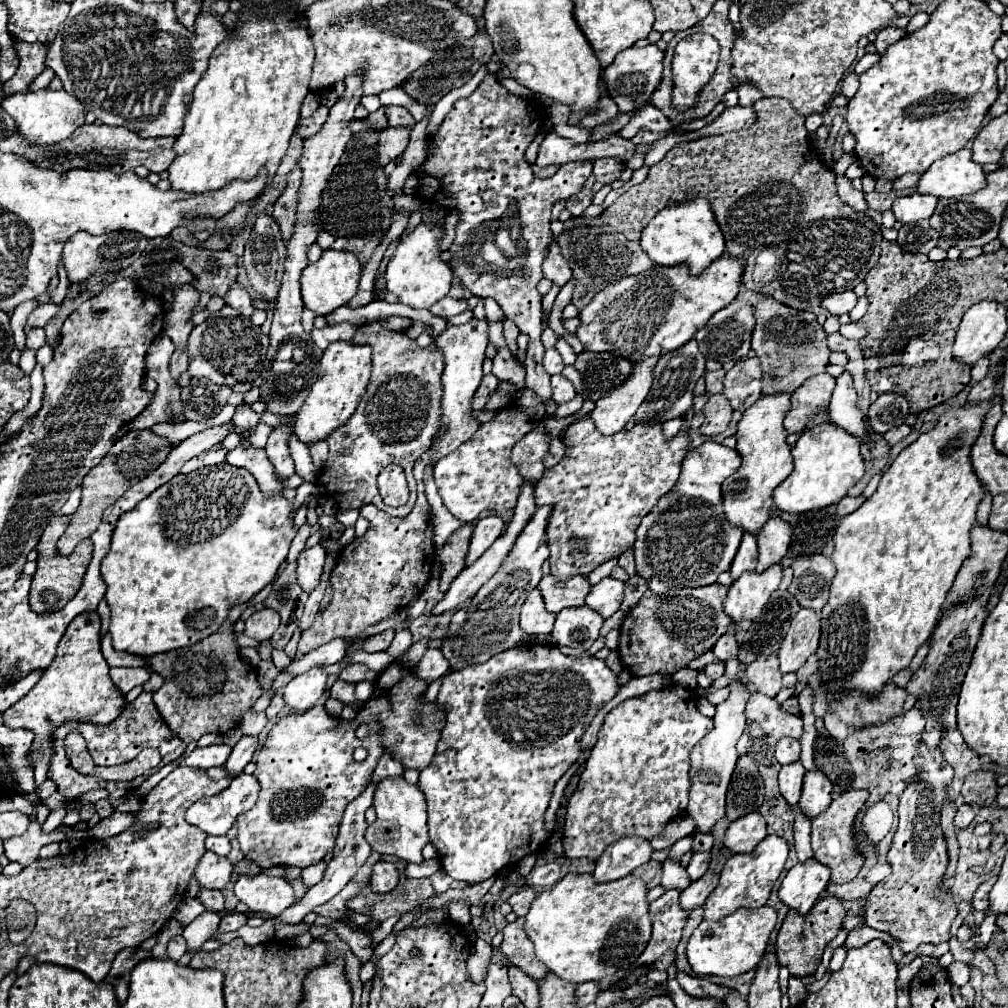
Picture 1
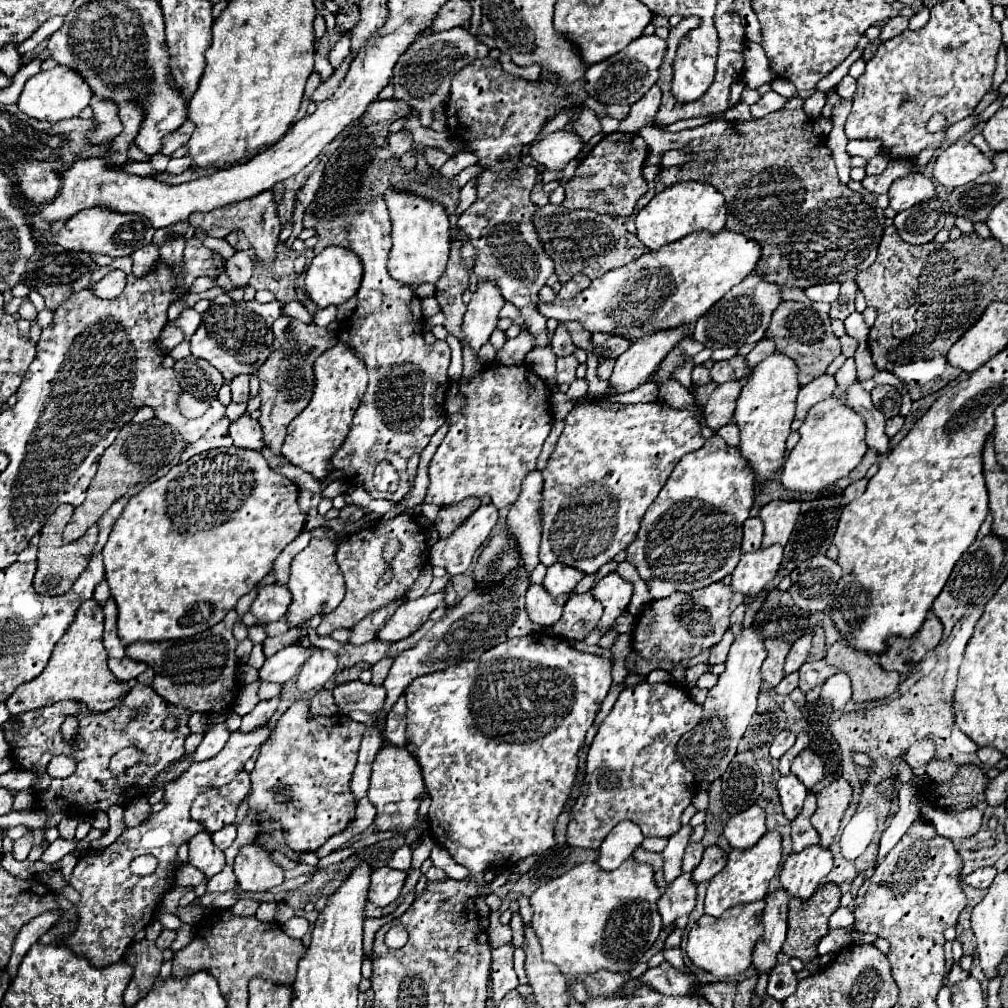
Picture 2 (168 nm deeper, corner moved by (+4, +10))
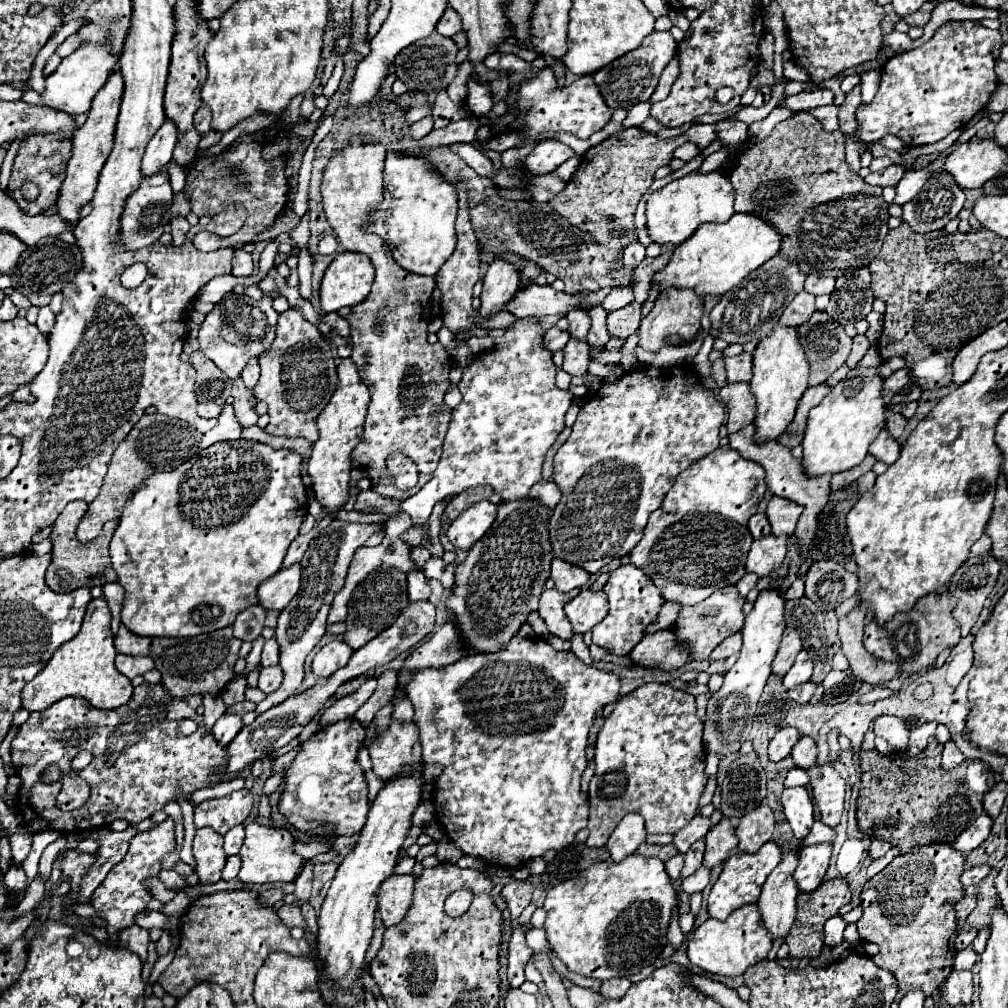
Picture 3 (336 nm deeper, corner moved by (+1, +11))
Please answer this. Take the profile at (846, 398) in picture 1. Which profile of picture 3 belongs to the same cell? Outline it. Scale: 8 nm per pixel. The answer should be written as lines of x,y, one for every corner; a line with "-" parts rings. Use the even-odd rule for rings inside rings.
887,429
881,431
881,435
871,443
869,447
869,453
877,459
877,461
883,461
887,465
895,463
899,459
899,453
901,453
901,445
889,435

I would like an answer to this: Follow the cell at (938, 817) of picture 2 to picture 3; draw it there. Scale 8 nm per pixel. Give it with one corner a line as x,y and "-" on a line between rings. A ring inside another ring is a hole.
985,813
979,815
977,821
957,837
957,843
953,847
957,851
961,851
963,855
967,855
969,851
977,849
987,839
987,835
991,833
991,825
993,825
993,819
989,815
985,815

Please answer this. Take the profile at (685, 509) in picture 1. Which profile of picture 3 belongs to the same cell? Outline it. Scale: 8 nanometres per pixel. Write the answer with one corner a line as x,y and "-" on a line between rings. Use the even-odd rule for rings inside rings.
729,445
719,447
677,477
661,509
651,513
643,539
629,555
631,563
653,579
667,601
681,605
697,605
717,589
735,585
747,573
745,557
753,541
747,519
757,513
765,491
761,465
743,459

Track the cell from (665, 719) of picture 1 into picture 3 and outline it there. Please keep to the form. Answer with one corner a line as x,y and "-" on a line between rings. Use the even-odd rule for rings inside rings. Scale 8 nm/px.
645,683
629,695
623,695
613,709
613,713
605,719
595,743
595,775
589,783
589,839
587,847
603,847
617,827
617,823
627,813
639,813
645,817
647,833
677,833
689,819
695,817
699,807
699,799
707,785
705,775
705,749
703,749
703,723
697,717
695,697
675,689
671,685
661,683

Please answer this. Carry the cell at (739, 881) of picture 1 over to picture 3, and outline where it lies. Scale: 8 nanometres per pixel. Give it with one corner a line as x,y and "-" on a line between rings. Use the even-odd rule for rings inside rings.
775,841
765,843
757,853
743,853
743,851
735,851
723,865
723,873
719,875
719,879
715,881
711,893
709,893
709,903
707,903
707,911
709,917
715,919
725,919
729,917
731,911
739,909
741,905
747,903
757,903
759,895
761,895
761,887
765,883
765,879
769,877
769,873
779,865
781,861
781,849

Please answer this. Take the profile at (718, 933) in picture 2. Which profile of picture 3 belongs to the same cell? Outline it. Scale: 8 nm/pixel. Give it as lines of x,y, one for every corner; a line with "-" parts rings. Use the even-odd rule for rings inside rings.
743,905
735,909
725,921
717,921
711,917
701,927
693,929
687,941
687,957
693,965
707,973
735,977
743,975
747,967
767,959
771,945
773,945
771,933
763,925
757,905

